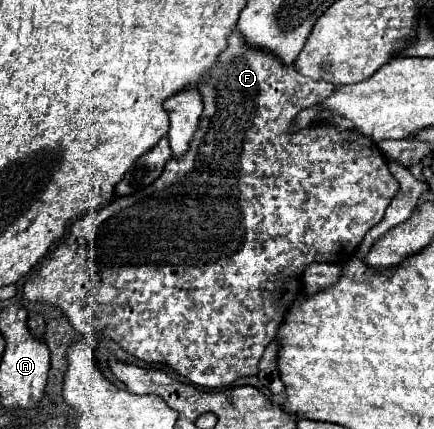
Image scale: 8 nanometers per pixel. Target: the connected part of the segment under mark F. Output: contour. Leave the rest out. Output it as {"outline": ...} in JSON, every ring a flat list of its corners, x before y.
{"outline":[[235,28,227,42,227,50,219,54,219,62,215,62,211,74,199,88,205,108,199,118,199,130,191,140,191,150,187,150,183,158,169,158,163,174,151,186,131,196,117,198,111,204,103,206,101,210,77,220,71,226,67,244,63,238,61,244,41,262,39,270,33,272,31,278,25,282,23,288,25,296,29,300,43,300,59,306,69,318,71,326,81,334,85,336,95,332,107,334,135,358,145,362,167,364,171,370,189,378,197,386,225,388,241,376,257,374,257,364,263,350,275,338,275,332,283,322,285,308,291,304,293,296,301,290,305,266,313,262,345,264,357,252,365,234,383,220,387,206,399,194,399,182,389,172,381,150,373,146,369,138,353,132,339,132,335,130,335,126,331,124,325,126,319,122,295,134,289,132,289,122,297,116,297,112,313,104,319,104,323,98,331,96,333,90,335,90,333,84,325,80,311,80,299,74,293,64,291,66,283,64,275,54,269,54,267,50,255,50,255,46,243,46,243,42,239,42,239,30]]}

